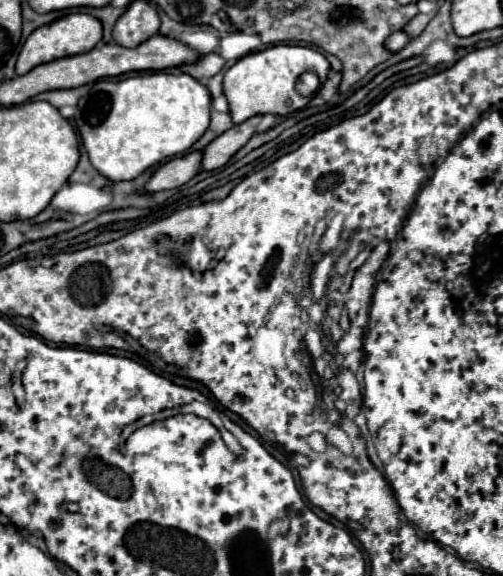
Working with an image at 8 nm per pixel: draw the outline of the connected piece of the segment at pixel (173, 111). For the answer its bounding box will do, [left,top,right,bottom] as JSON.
[76,72,212,182]

